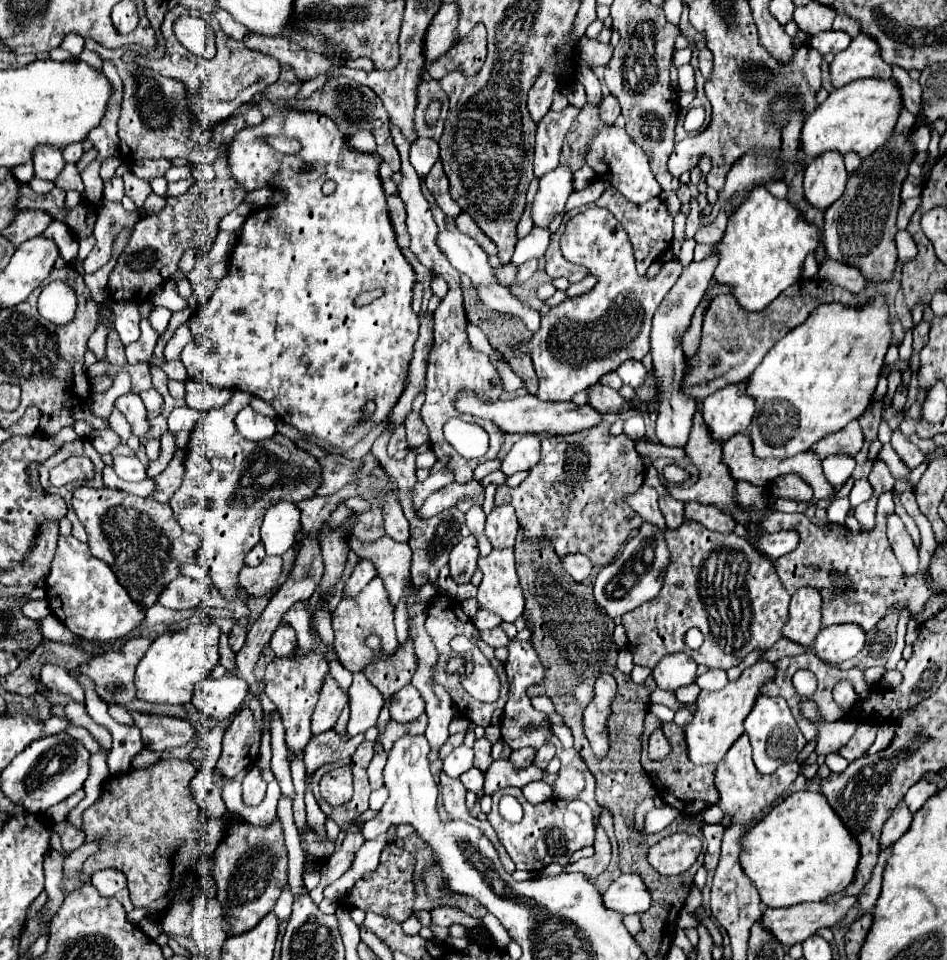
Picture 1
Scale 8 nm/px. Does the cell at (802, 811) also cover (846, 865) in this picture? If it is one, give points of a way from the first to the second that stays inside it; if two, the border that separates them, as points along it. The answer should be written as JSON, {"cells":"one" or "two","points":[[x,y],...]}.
{"cells":"one","points":[[814,846]]}

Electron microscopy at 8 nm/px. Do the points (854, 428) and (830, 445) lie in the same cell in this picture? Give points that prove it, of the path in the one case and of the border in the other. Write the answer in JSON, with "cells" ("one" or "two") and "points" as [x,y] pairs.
{"cells":"one","points":[[842,436]]}

